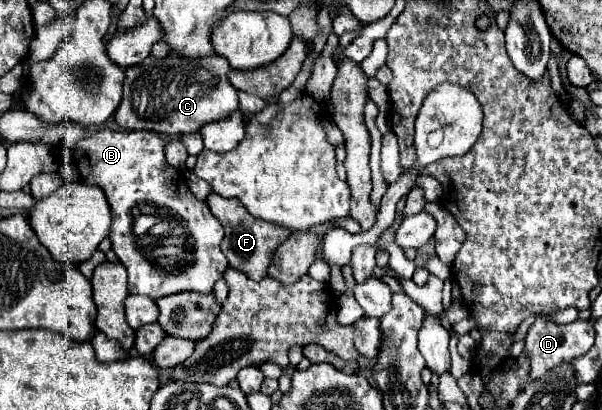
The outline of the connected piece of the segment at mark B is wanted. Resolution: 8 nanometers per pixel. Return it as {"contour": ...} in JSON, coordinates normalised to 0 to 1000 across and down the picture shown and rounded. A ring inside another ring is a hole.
{"contour":[[[168,317],[141,341],[135,341],[123,368],[123,378],[138,378],[131,390],[131,420],[138,429],[141,449],[154,449],[171,459],[188,541],[184,541],[184,590],[188,610],[198,624],[198,634],[208,644],[214,668],[214,717],[234,717],[251,732],[297,717],[304,707],[324,707],[331,717],[354,717],[354,698],[360,683],[370,678],[370,663],[377,659],[377,629],[370,624],[364,595],[370,585],[370,551],[364,537],[350,522],[350,507],[344,493],[331,493],[307,434],[297,434],[301,424],[291,415],[281,415],[287,405],[274,390],[274,346],[257,322],[244,317]],[[214,498],[257,498],[274,502],[287,512],[294,527],[301,527],[311,541],[311,571],[317,576],[317,639],[301,634],[297,663],[277,668],[274,659],[264,659],[264,649],[241,629],[228,610],[228,580],[221,576],[221,522],[214,522]]]}

